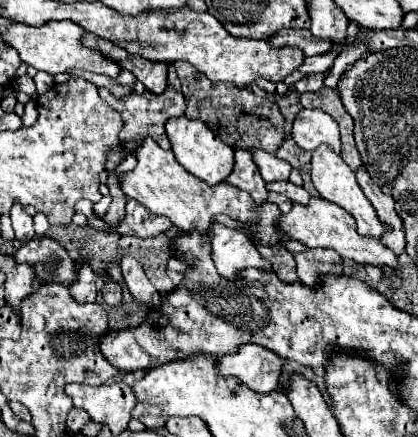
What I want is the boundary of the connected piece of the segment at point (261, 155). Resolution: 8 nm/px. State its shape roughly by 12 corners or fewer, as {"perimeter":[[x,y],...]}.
{"perimeter":[[253,151],[265,183],[287,181],[291,165],[273,153]]}

